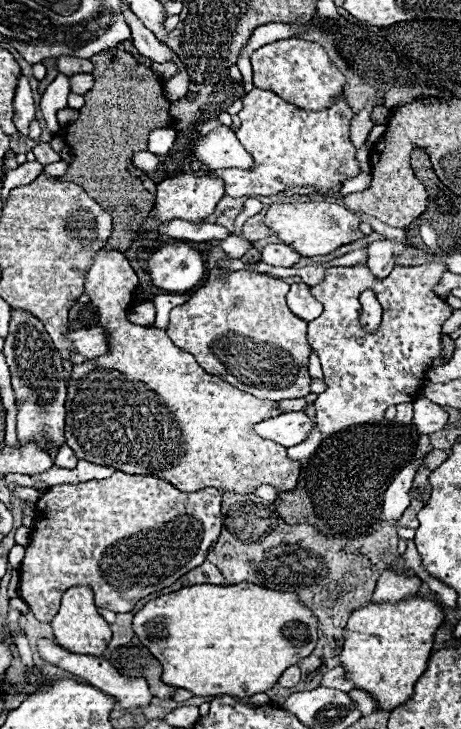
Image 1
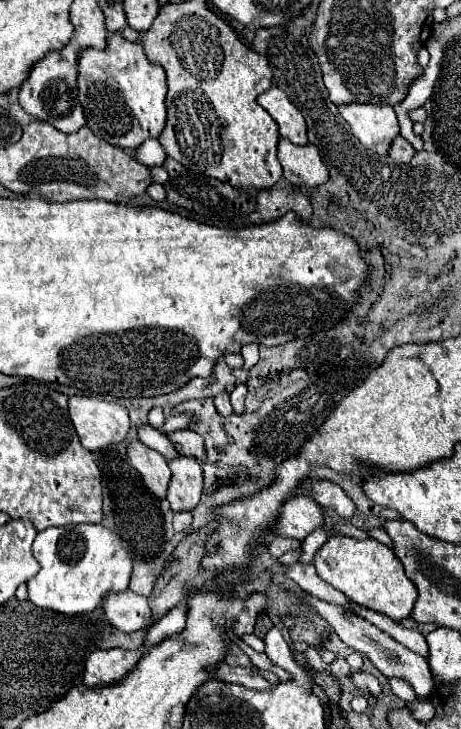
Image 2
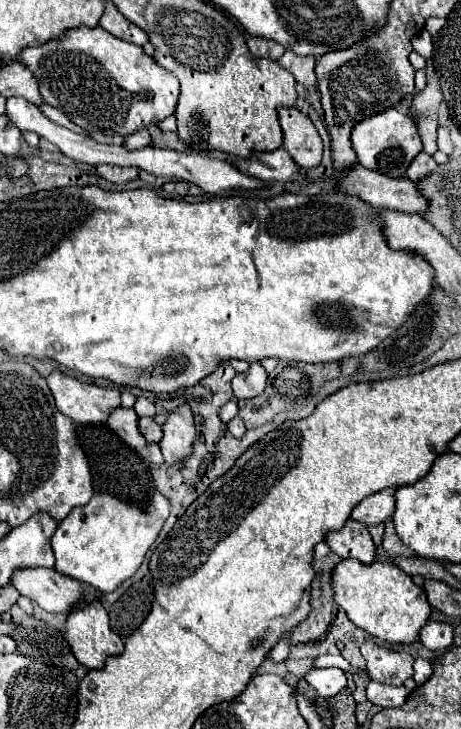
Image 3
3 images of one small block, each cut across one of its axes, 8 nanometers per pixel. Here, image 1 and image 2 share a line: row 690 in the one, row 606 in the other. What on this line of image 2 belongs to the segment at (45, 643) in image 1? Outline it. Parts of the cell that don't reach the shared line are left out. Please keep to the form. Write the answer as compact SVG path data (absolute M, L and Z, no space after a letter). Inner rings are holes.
M132 590L120 594L108 594L102 604L108 620L122 632L136 632L154 624L148 600Z

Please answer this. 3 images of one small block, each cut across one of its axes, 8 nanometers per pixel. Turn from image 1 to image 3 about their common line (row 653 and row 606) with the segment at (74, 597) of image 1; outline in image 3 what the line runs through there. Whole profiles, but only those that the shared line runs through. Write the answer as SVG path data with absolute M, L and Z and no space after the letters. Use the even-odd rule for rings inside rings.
M96 598L96 602L84 602L84 606L76 606L76 610L70 610L70 614L66 616L66 642L72 648L76 660L80 664L84 664L90 670L102 668L104 660L112 654L120 654L124 650L124 642L122 638L110 628L110 620L108 620L108 612L102 606L102 600Z

